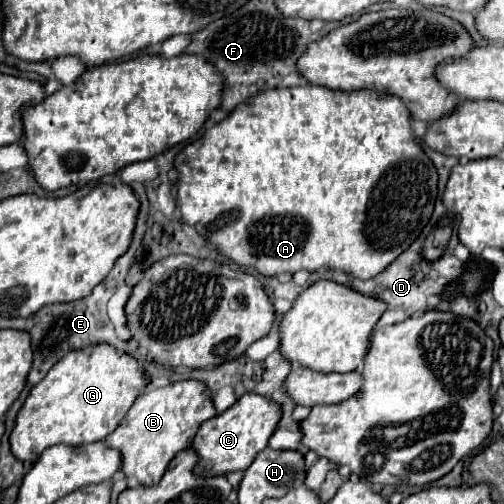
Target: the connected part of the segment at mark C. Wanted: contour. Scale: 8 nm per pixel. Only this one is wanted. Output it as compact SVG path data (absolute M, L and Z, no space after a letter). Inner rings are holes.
M244 394L226 412L216 414L198 428L192 442L192 448L198 454L198 464L194 472L204 478L244 472L250 462L254 462L256 454L266 448L268 438L276 430L278 420L280 406L276 402L266 402L266 398L258 398L256 394Z

